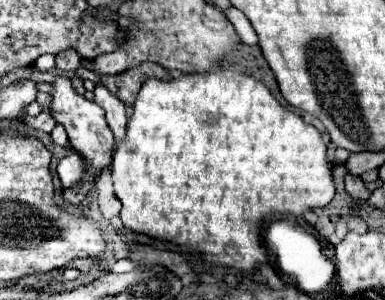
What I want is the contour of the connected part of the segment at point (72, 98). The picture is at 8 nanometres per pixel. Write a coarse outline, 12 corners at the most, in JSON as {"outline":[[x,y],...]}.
{"outline":[[52,82],[50,114],[92,176],[112,162],[114,136],[104,110]]}

